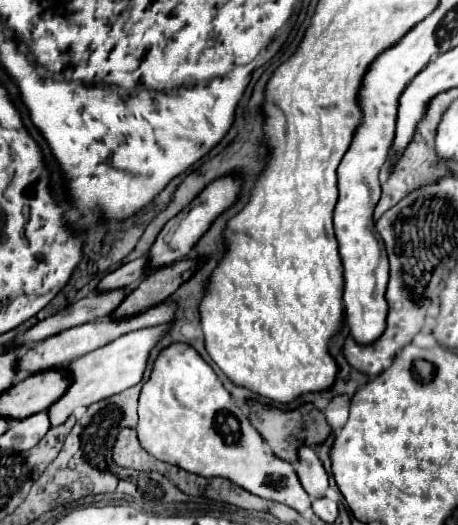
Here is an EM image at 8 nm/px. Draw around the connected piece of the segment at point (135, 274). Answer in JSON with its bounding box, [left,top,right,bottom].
[97,258,147,292]

